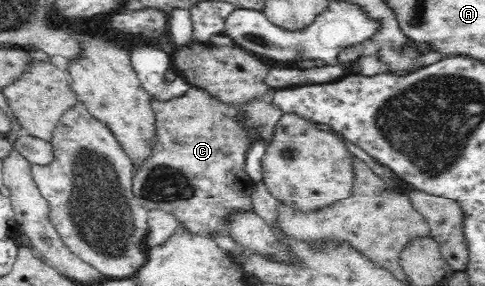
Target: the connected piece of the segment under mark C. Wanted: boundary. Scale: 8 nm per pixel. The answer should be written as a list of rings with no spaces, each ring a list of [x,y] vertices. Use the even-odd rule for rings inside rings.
[[[194,86],[184,96],[176,96],[170,100],[153,100],[150,97],[150,104],[156,113],[155,146],[150,159],[138,169],[134,165],[132,190],[137,203],[144,206],[144,210],[148,212],[168,212],[192,234],[229,236],[228,224],[231,215],[260,210],[252,199],[254,182],[245,170],[251,137],[244,125],[238,122],[240,109],[218,101],[204,89]]]

